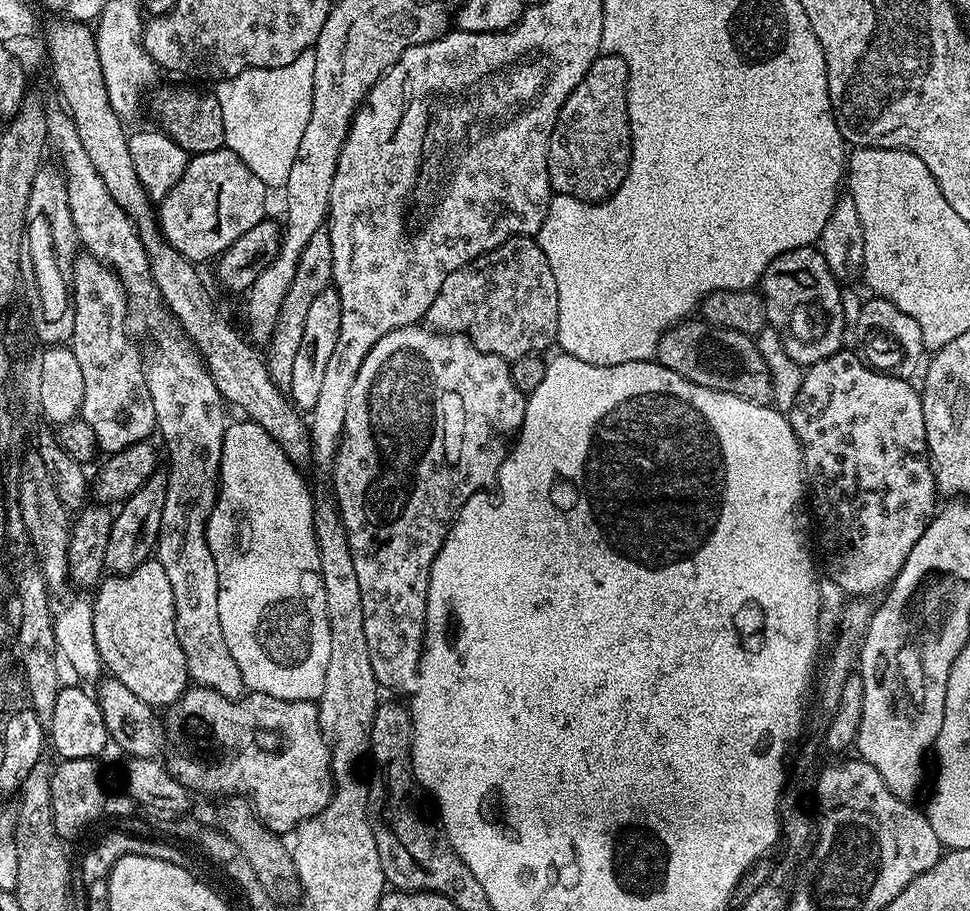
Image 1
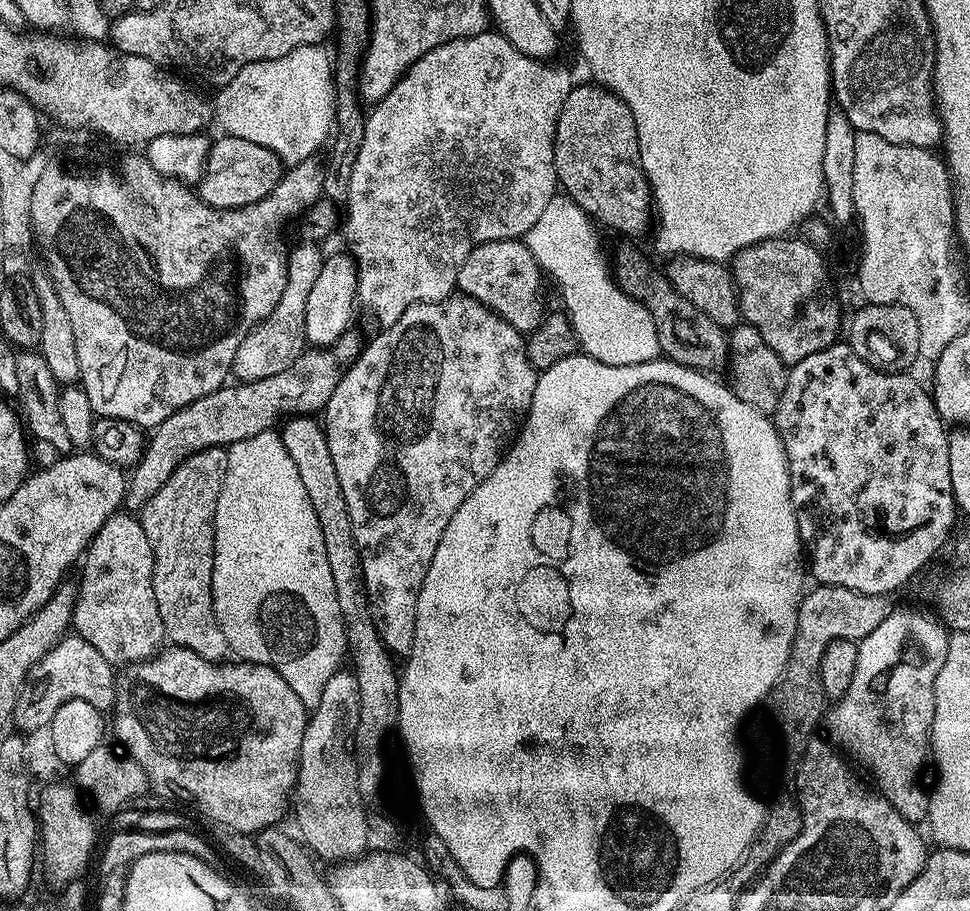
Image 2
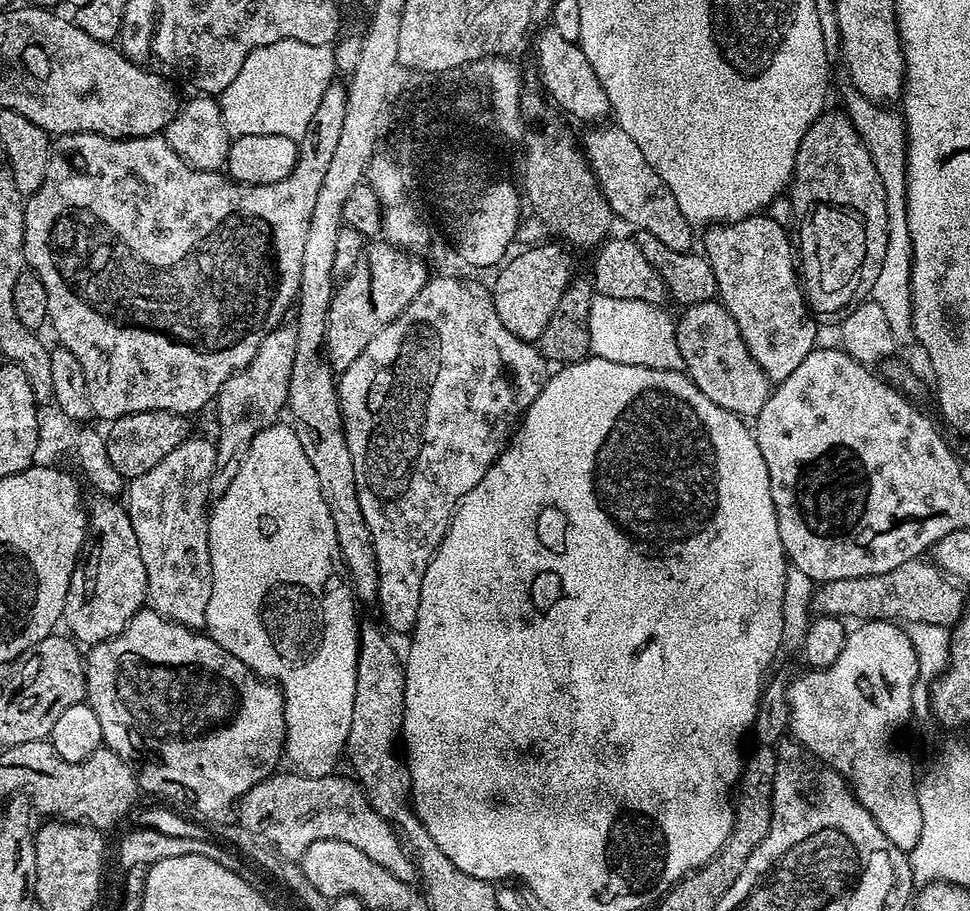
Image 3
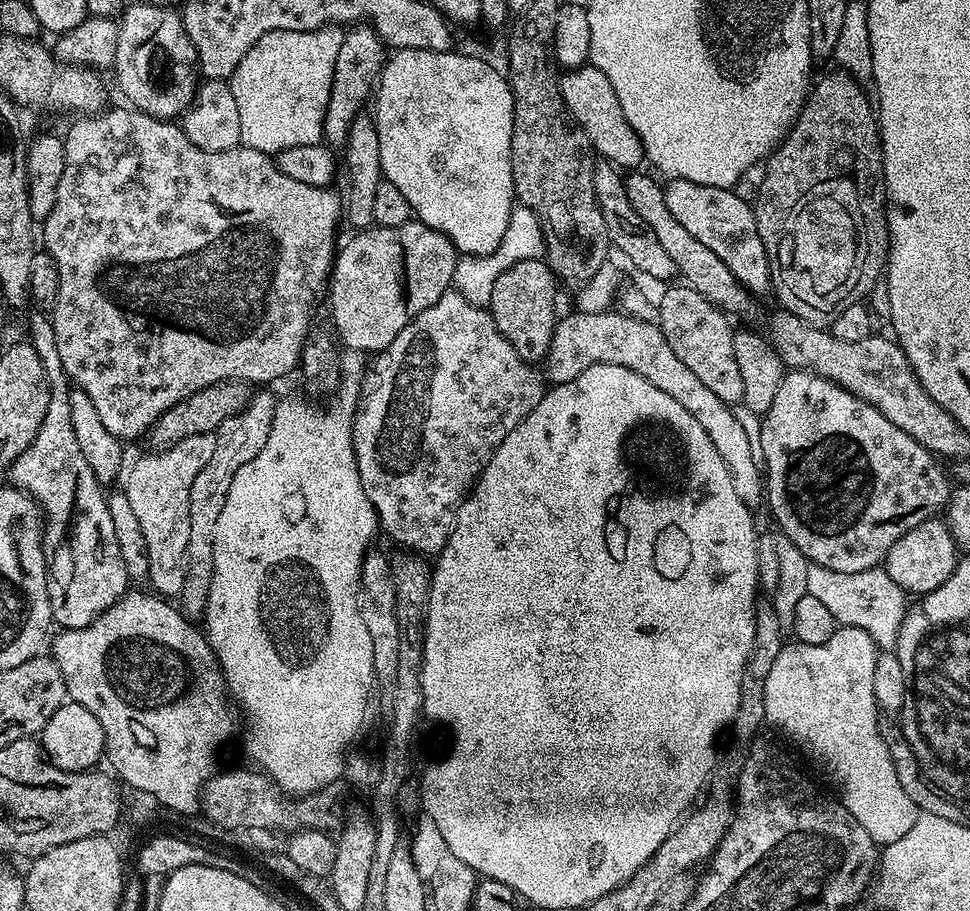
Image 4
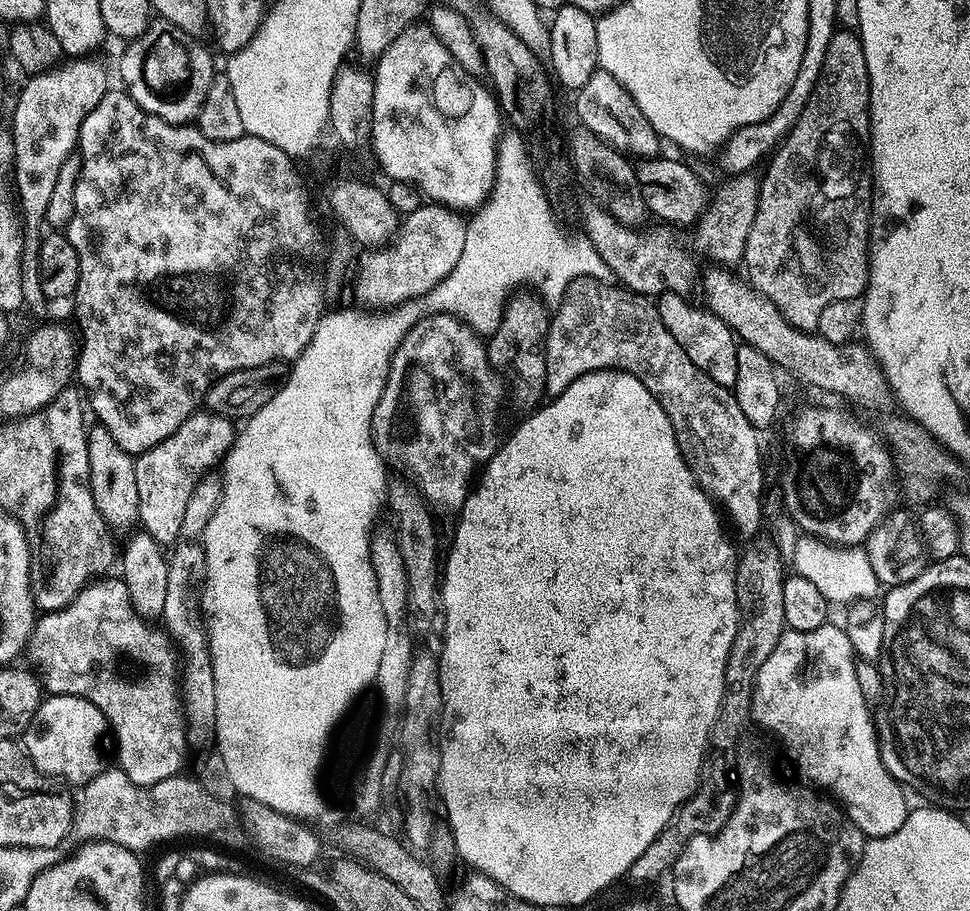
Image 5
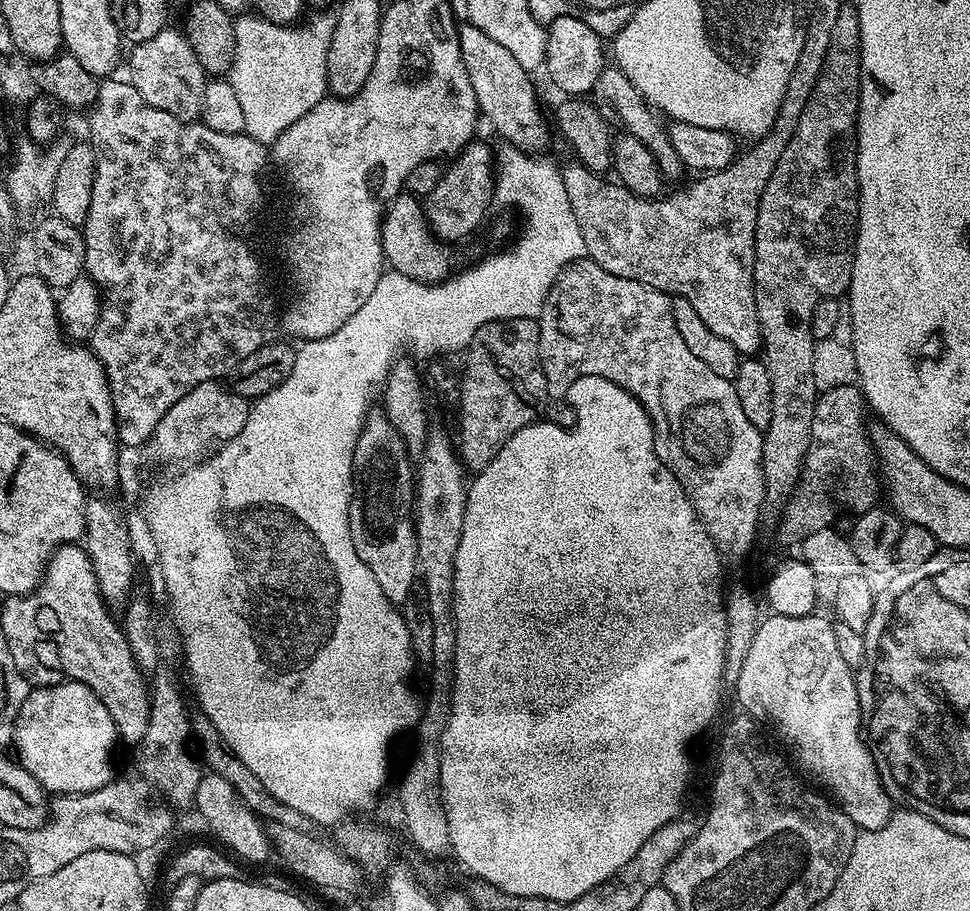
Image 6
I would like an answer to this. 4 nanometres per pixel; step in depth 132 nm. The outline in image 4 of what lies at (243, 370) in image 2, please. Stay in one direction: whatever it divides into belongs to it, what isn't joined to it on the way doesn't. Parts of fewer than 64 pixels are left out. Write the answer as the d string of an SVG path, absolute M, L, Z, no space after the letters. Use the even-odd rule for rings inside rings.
M260 390L239 412L226 418L226 422L222 422L222 426L218 426L214 433L216 441L210 462L202 466L202 471L194 478L194 486L190 486L190 542L184 568L184 585L178 593L178 607L189 618L199 617L208 605L214 570L214 526L218 526L222 506L226 506L226 494L230 494L234 474L238 474L238 470L250 462L250 458L258 458L262 446L266 446L277 403L277 397L272 397L268 390Z

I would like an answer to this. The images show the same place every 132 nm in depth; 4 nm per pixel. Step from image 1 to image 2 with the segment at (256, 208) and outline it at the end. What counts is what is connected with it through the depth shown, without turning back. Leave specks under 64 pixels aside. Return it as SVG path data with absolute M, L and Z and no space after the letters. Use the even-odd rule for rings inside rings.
M227 134L221 137L221 140L213 139L208 149L208 161L198 181L200 199L212 208L241 208L266 198L266 194L274 190L282 175L279 158L266 150L266 146L246 142L244 138L234 138Z

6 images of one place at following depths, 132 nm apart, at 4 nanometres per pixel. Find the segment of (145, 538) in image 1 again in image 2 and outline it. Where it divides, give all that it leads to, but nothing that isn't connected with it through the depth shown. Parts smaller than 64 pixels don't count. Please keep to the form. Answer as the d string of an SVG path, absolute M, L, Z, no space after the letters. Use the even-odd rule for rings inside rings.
M345 332L331 348L309 347L301 352L289 368L270 378L233 383L233 388L220 388L170 414L170 418L166 418L166 422L162 422L147 437L140 460L131 469L125 489L125 507L132 512L143 509L150 498L154 498L154 494L166 486L170 474L174 474L190 457L202 450L227 449L246 438L254 438L254 434L269 431L276 419L307 416L323 410L330 402L330 394L334 394L346 366L351 365L362 351L362 340L354 332Z

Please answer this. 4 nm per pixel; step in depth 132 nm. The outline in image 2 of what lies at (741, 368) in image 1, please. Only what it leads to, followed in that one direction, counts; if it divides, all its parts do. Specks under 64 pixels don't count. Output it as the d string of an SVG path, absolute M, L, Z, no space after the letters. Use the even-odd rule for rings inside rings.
M624 256L614 268L614 279L629 297L635 298L648 309L652 315L652 325L656 327L660 351L667 359L687 368L694 368L705 374L716 374L728 362L728 336L725 329L720 328L706 314L702 314L678 290L674 290L667 275L656 268L648 260L640 256Z

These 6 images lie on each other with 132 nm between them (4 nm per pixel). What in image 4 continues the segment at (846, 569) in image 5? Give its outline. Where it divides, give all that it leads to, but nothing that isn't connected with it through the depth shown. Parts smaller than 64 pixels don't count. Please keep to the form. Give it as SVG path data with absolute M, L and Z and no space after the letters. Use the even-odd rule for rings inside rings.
M811 563L807 568L807 595L823 603L839 625L865 629L883 651L895 649L901 622L908 609L908 598L882 566L858 574L840 574Z

